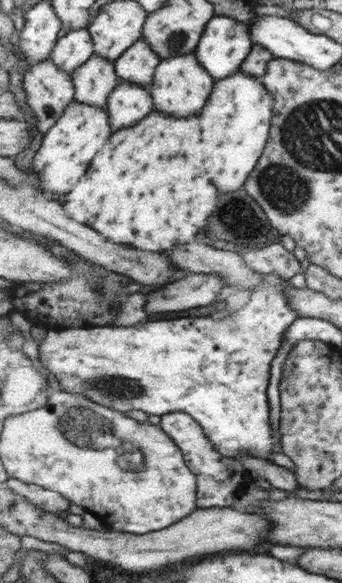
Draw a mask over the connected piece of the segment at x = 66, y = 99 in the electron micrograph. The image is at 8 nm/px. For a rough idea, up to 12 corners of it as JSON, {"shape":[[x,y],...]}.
{"shape":[[51,58],[23,79],[44,135],[76,100],[72,74]]}

